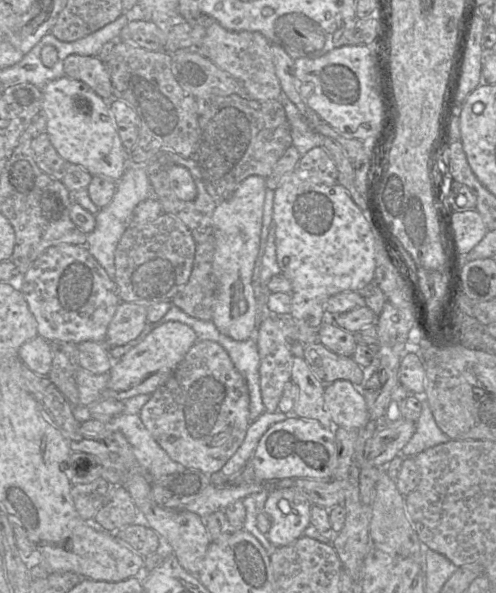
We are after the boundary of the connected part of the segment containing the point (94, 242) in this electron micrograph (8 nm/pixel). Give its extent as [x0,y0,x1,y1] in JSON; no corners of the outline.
[85,165,154,278]

